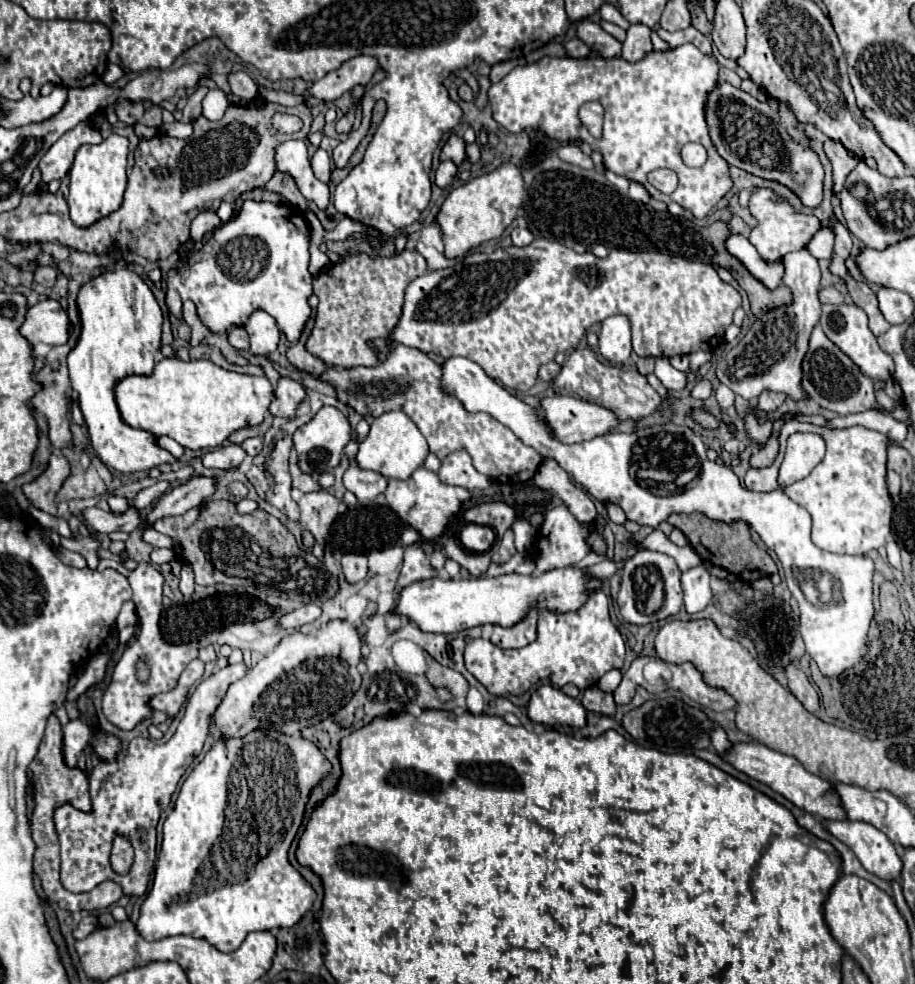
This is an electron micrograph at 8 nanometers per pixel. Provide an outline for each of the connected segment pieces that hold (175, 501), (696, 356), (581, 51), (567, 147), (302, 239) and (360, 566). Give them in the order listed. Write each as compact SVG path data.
M190 478L188 482L176 486L174 490L166 492L156 506L148 512L148 524L154 524L154 520L158 518L166 518L166 516L180 516L186 510L198 506L202 500L210 500L210 496L214 494L216 482L212 478Z
M694 352L692 356L690 356L690 372L692 374L698 374L698 368L704 364L704 362L708 362L712 356L710 356L710 352Z
M578 38L568 40L568 42L564 44L564 48L566 48L566 54L572 56L572 58L584 58L584 56L590 54L590 48L588 48L582 40L578 40Z
M564 144L564 146L560 146L558 158L564 160L564 162L570 162L570 164L576 164L576 166L580 166L580 168L586 168L586 170L592 168L590 156L582 154L582 150L580 150L576 144Z
M246 200L242 210L230 222L220 226L214 230L212 238L202 246L200 252L184 255L188 260L192 260L192 256L200 254L202 258L198 262L192 262L192 264L182 262L168 272L168 290L166 290L168 310L178 318L178 294L180 294L180 300L190 298L196 304L202 324L212 334L228 332L232 326L244 326L252 312L264 310L276 320L280 332L286 334L288 342L296 342L310 316L308 298L312 296L312 274L308 272L310 228L304 212L292 204Z
M344 554L342 556L342 572L346 576L346 582L354 584L368 576L366 556L364 554Z

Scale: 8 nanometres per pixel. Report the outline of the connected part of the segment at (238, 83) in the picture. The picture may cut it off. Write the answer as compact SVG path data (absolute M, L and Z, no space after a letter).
M230 72L228 74L228 84L230 84L230 90L232 90L234 96L238 96L246 102L256 98L258 84L246 72Z

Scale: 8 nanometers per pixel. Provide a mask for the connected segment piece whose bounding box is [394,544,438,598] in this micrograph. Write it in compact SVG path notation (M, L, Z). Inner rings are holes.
M418 544L412 546L404 546L404 566L400 570L400 578L398 578L398 588L394 592L394 598L398 598L398 592L418 580L426 580L426 578L434 578L438 576L438 570L434 570L424 554L424 550Z

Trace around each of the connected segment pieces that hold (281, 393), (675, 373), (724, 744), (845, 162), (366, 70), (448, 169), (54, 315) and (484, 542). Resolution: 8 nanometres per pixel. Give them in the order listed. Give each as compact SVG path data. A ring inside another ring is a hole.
M280 378L276 386L276 400L270 406L270 414L274 418L294 418L304 398L306 398L306 390L300 382L290 378Z
M658 358L658 360L656 360L654 374L660 378L660 382L662 382L668 390L674 390L674 392L684 390L686 384L688 384L688 374L672 368L666 358Z
M714 728L712 732L710 732L710 742L712 742L712 748L716 750L716 752L726 752L726 748L730 748L730 740L726 738L726 732L722 730L722 728Z
M826 138L826 142L824 142L824 154L832 164L832 182L834 182L832 194L840 194L840 190L844 188L846 176L856 168L860 158L850 154L842 144L838 144L830 138Z
M356 56L356 58L348 60L346 64L342 64L338 70L328 72L322 80L308 86L306 94L314 96L318 100L334 102L336 98L350 92L354 86L368 84L376 70L378 70L378 60L376 58Z
M440 162L438 170L436 170L436 186L438 188L444 188L452 182L452 178L456 176L456 166L452 162Z
M44 300L28 310L20 332L30 344L44 342L60 346L68 342L72 334L72 324L58 300Z
M474 524L460 526L460 542L470 552L486 552L486 550L490 550L494 540L496 540L494 532L490 528L486 528L486 526L474 526Z

